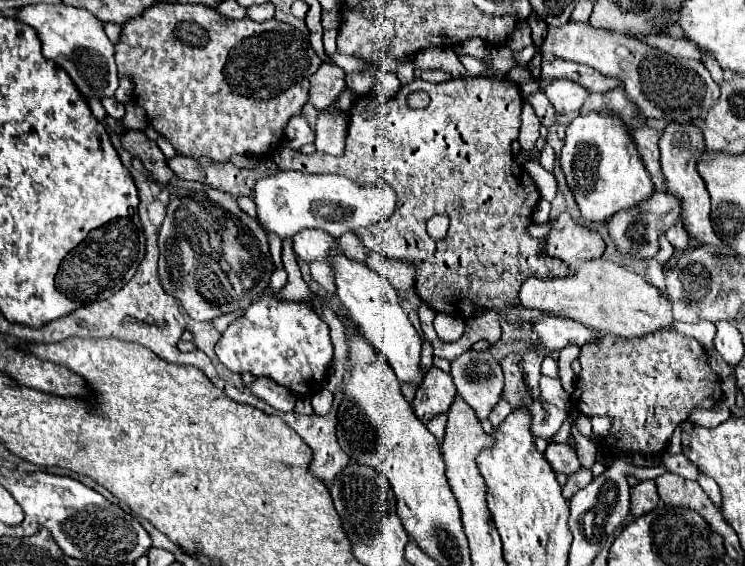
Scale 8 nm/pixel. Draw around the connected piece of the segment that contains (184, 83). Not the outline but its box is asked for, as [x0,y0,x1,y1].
[115,3,321,163]

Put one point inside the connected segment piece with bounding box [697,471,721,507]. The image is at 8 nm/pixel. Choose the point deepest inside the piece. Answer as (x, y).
(707, 484)

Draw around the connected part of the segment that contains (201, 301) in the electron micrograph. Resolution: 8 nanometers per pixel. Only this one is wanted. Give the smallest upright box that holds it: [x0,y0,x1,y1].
[159,179,275,321]

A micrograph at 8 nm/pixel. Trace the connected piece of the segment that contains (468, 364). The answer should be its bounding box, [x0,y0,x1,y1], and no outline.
[451,351,503,421]

